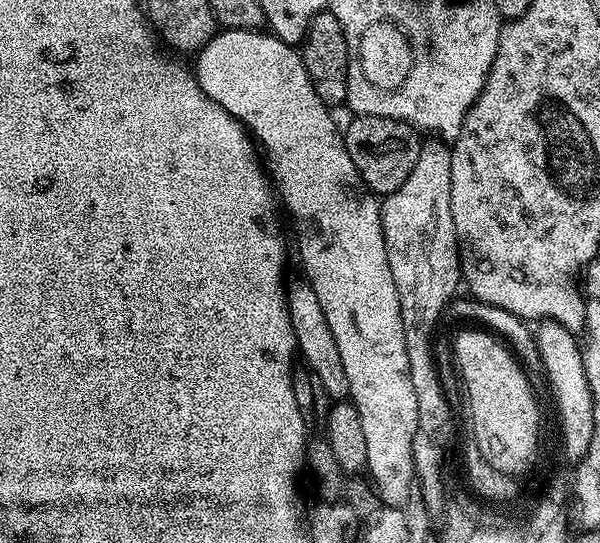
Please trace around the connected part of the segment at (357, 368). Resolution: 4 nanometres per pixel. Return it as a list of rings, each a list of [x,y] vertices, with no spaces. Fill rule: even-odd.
[[[226,29],[217,31],[213,38],[196,54],[197,69],[195,76],[199,87],[213,100],[216,105],[226,109],[240,125],[244,125],[249,131],[250,137],[259,146],[264,154],[263,165],[267,170],[267,176],[279,198],[280,204],[289,213],[293,213],[293,221],[301,234],[297,237],[297,253],[301,256],[301,265],[305,268],[304,280],[315,291],[319,299],[319,307],[323,307],[323,315],[327,315],[327,327],[331,327],[331,335],[335,335],[335,344],[339,346],[339,359],[343,359],[343,371],[347,371],[349,380],[348,400],[359,411],[359,419],[363,422],[363,435],[367,438],[367,477],[377,496],[381,498],[382,506],[390,509],[405,509],[408,506],[409,496],[415,493],[415,474],[413,471],[413,440],[417,430],[419,419],[419,403],[415,403],[415,390],[411,388],[411,375],[407,367],[407,343],[403,331],[403,315],[399,311],[399,291],[395,291],[395,279],[391,279],[391,263],[387,263],[387,249],[383,239],[381,227],[381,201],[376,196],[367,195],[361,184],[359,171],[355,171],[355,163],[351,163],[351,155],[347,155],[345,138],[342,130],[337,129],[333,122],[330,106],[315,95],[315,87],[309,78],[309,72],[305,66],[305,58],[294,46],[283,43],[272,32],[258,31],[255,29]]]

